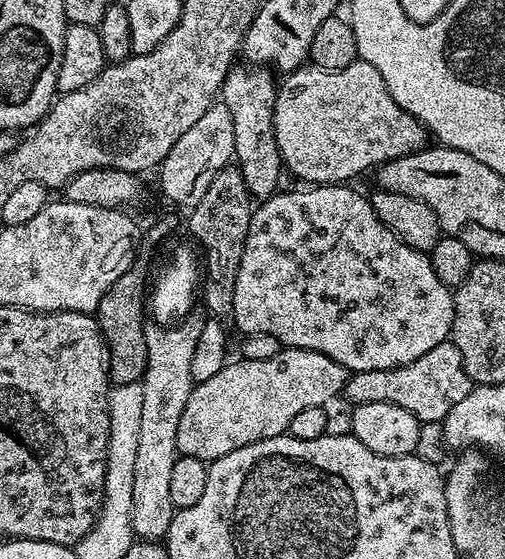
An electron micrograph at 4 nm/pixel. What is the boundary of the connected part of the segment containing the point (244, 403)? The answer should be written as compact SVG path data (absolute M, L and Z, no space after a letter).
M285 347L271 359L262 361L230 360L221 368L219 375L211 375L211 379L194 384L187 407L183 407L183 415L179 419L178 454L208 463L223 455L231 455L231 451L239 451L239 447L288 434L291 419L306 407L328 406L329 400L344 390L346 376L347 371L335 363L335 359L327 359L327 355L306 349Z

